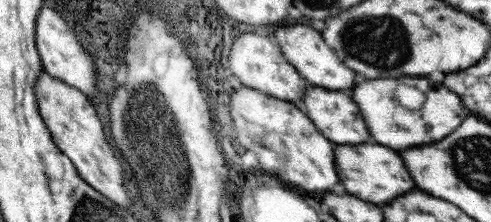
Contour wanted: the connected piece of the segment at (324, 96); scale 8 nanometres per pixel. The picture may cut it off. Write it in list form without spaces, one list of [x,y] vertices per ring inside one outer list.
[[[311,85],[305,88],[302,99],[307,118],[327,140],[335,144],[361,144],[369,140],[359,110],[343,92]]]

